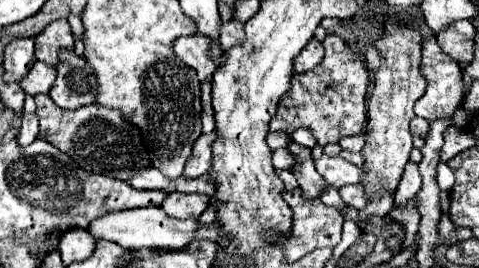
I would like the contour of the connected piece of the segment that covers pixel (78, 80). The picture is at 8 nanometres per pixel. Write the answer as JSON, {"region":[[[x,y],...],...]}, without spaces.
{"region":[[[61,51],[57,81],[49,95],[65,111],[95,103],[97,77],[93,75],[87,59],[79,57],[75,51]]]}

